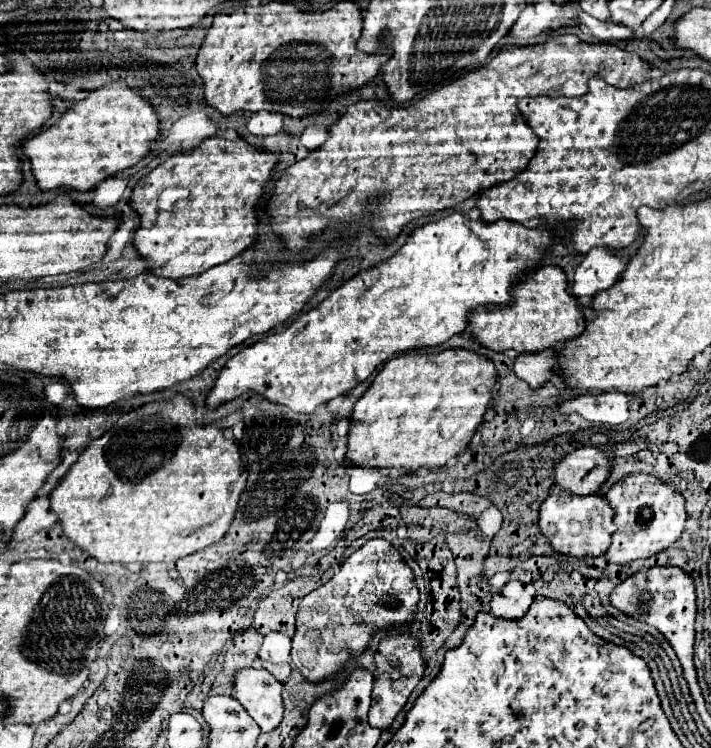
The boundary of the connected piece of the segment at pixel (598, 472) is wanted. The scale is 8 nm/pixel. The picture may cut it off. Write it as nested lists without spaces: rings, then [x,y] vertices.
[[[581,446],[555,466],[555,484],[573,494],[595,494],[611,474],[611,452]]]

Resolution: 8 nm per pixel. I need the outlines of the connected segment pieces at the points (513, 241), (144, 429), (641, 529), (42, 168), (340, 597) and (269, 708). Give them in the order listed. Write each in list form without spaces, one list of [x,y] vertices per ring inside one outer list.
[[[459,212],[425,224],[393,258],[353,276],[283,332],[233,356],[207,394],[207,408],[251,390],[293,412],[311,414],[317,406],[353,390],[395,354],[441,346],[453,334],[461,334],[467,328],[467,310],[511,302],[511,284],[539,266],[551,240],[557,238],[551,238],[547,228],[529,230],[505,220],[483,224]]]
[[[177,394],[169,402],[153,402],[123,412],[111,430],[89,442],[49,494],[51,512],[57,514],[57,522],[69,542],[99,562],[145,564],[185,558],[225,536],[247,482],[247,470],[237,446],[243,434],[241,410],[209,426],[195,426],[193,414],[193,402]]]
[[[633,474],[617,482],[607,492],[607,502],[615,510],[617,526],[609,552],[605,554],[607,562],[627,564],[637,558],[649,558],[669,548],[683,532],[687,518],[683,496],[677,494],[669,484],[663,484],[657,478],[649,478],[647,474]]]
[[[111,82],[105,84],[93,92],[81,102],[75,102],[51,128],[35,134],[33,138],[23,142],[23,154],[31,162],[33,176],[37,180],[37,186],[47,192],[55,188],[73,188],[79,192],[95,188],[105,178],[135,166],[141,158],[147,156],[151,142],[159,136],[159,118],[155,116],[155,110],[135,94],[135,90],[127,88],[123,82]]]
[[[369,540],[341,564],[329,582],[301,600],[291,648],[293,664],[309,682],[325,680],[335,674],[343,662],[363,654],[369,636],[377,632],[377,628],[401,628],[407,624],[417,608],[417,600],[419,592],[413,572],[399,550],[387,540]]]
[[[243,668],[235,672],[233,698],[241,702],[247,714],[259,724],[261,732],[271,732],[283,718],[283,684],[267,670]]]

